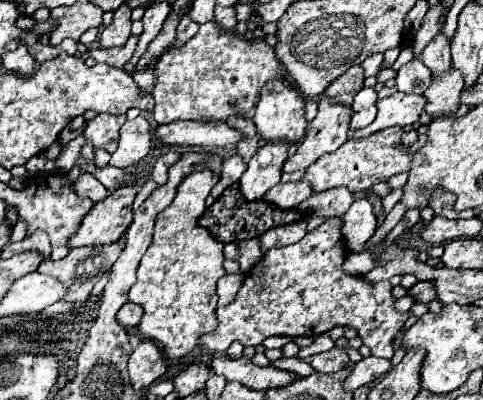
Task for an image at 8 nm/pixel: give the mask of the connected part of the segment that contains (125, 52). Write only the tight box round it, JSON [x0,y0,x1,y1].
[88,37,138,69]

